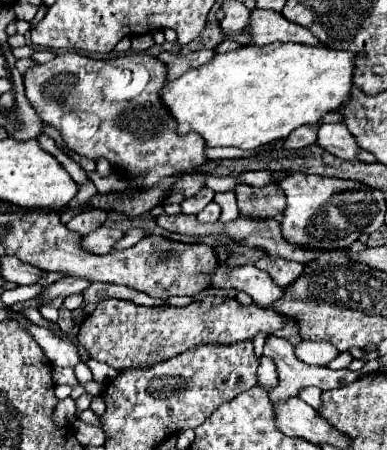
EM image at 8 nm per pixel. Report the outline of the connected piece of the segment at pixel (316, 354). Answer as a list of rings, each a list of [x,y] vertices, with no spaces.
[[[302,341],[296,345],[296,357],[308,365],[320,365],[326,367],[332,359],[338,357],[338,351],[332,345],[326,343],[314,343],[314,341]]]

